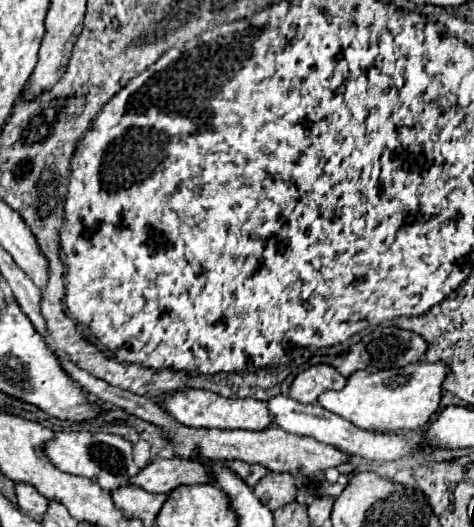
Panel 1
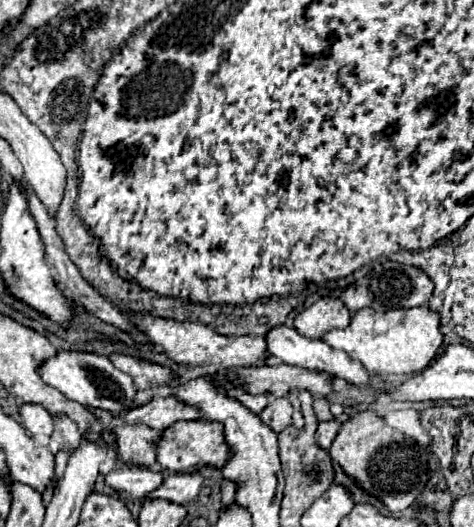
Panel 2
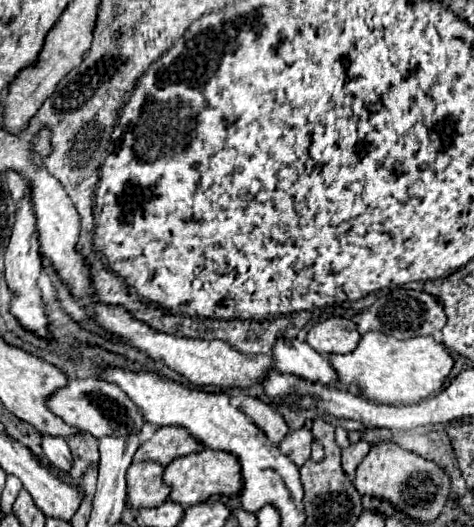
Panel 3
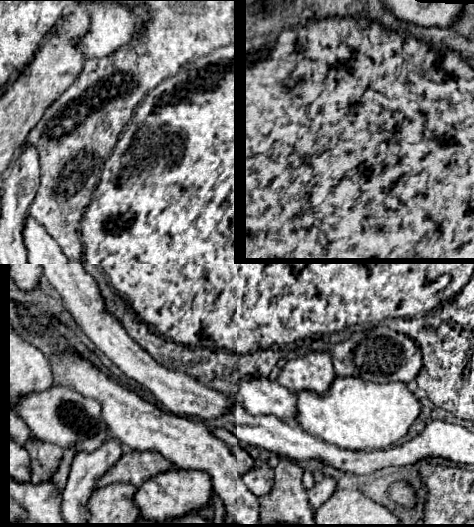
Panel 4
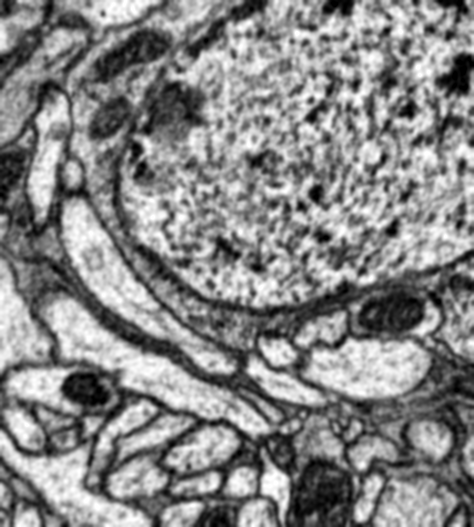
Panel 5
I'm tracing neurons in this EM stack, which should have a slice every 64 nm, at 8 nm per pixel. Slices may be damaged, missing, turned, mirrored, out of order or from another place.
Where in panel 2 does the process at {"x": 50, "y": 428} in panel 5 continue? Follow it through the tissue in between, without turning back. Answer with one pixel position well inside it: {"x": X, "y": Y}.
{"x": 65, "y": 437}

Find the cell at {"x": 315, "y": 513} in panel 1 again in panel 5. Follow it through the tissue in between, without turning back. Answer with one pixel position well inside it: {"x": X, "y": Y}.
{"x": 352, "y": 433}

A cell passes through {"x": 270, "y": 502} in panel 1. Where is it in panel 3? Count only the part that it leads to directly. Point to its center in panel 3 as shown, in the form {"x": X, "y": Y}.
{"x": 298, "y": 446}

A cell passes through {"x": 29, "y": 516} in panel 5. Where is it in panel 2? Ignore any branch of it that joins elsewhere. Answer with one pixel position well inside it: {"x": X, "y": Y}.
{"x": 27, "y": 514}

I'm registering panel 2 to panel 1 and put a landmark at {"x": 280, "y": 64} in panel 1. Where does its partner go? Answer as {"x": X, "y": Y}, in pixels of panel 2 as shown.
{"x": 280, "y": 0}

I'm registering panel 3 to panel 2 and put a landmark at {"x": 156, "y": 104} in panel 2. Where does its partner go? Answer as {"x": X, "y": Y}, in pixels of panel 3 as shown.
{"x": 161, "y": 145}

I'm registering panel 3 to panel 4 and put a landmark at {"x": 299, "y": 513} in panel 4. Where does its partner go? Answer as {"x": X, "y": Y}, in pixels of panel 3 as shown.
{"x": 337, "y": 473}

